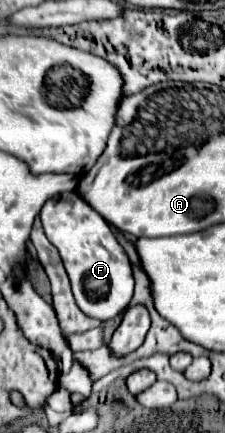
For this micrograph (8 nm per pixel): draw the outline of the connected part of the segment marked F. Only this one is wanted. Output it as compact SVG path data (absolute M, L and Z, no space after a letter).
M63 192L57 198L49 198L39 212L45 236L59 250L65 270L71 280L71 290L77 306L89 318L101 322L121 314L133 296L131 262L121 244L111 234L109 224L89 210L75 192Z

